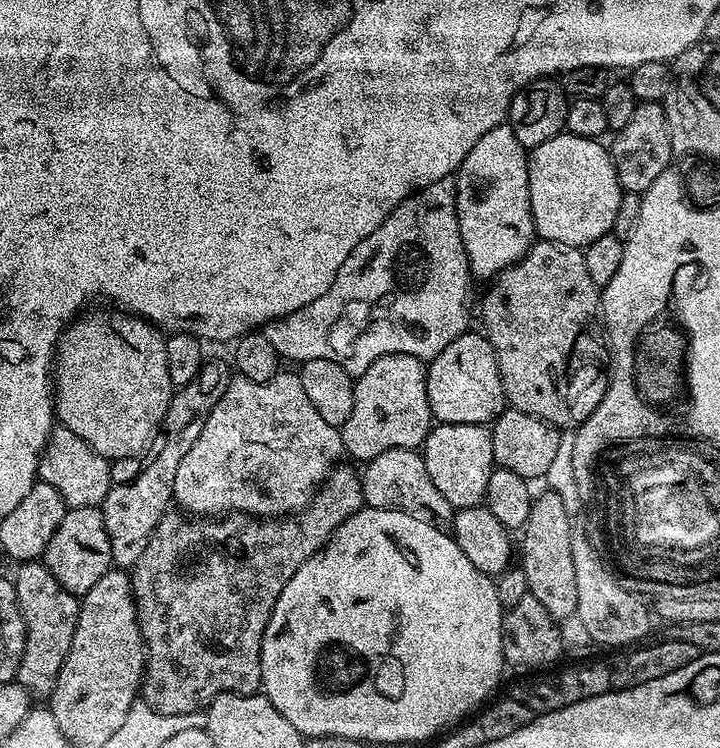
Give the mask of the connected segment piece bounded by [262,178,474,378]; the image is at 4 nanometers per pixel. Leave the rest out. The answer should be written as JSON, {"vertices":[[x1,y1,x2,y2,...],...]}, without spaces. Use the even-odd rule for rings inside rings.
{"vertices":[[452,178,439,180,422,190,418,190,414,195,407,196,388,215,386,222,382,222,382,226,378,226,378,230,374,230,374,234,370,234,370,238,362,238,362,242,358,242,358,246,354,246,350,258,346,258,346,262,342,262,330,290,326,290,326,294,322,294,322,298,314,298,314,302,310,302,310,306,302,306,302,310,298,310,294,314,283,316,280,320,273,320,271,324,265,324,262,331,266,338,270,338,274,350,278,350,278,354,285,361,303,362,317,360,324,356,328,360,338,362,338,366,345,368,354,378,362,375,366,370,370,370,370,366,374,366,374,362,378,362,378,358,382,358,386,354,410,354,418,357,419,360,430,362,435,356,442,354,442,350,446,350,446,346,450,346,450,342,454,342,454,338,469,331,468,295,472,292,472,283,474,283,472,268,468,264,466,246,462,242,462,234,458,226,456,181]]}

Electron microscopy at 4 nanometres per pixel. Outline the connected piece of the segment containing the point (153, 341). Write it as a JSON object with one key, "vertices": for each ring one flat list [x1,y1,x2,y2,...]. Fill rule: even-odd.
{"vertices":[[108,308,77,316,61,332,54,357,54,416,63,427,74,430,78,438,102,454,102,458,115,462,142,456,152,447,153,438,164,425,174,387,166,360,165,333,140,316]]}

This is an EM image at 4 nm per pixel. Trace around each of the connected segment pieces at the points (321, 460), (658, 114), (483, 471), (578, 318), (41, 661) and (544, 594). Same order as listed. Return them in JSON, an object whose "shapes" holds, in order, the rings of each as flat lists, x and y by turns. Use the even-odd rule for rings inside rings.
{"shapes":[[[281,370,266,382,250,382,250,378,236,374,226,386,226,394,218,398,218,406,210,410,202,434,198,434,194,446,190,446,186,458,178,465,172,498,177,505,181,504,179,507,185,513,196,518,220,518,225,514,283,518,310,503,316,489,344,455,340,429,330,426,330,422,325,422,322,414,314,410,295,371]],[[637,103,634,115,626,126,615,133,610,143,614,170,618,174,618,182,624,192,644,193,654,186,658,174,662,174,672,162,670,131,667,129,668,119,663,103]],[[442,424,429,428,422,445,426,474,438,486,453,509,475,508,484,504,486,486,496,463,491,431,482,424]],[[537,241,536,243,533,243,532,248,525,256,523,256,523,258,518,261,517,264,511,264,511,266,509,266,505,272,501,272,500,275,495,277,495,279,493,279,489,284,492,285,489,286,488,293,485,294,484,301,482,301,480,304,480,316,482,319,484,319,484,328,482,327,482,332,483,335,488,337,488,341,492,344,492,348,496,352,496,361,500,367,500,381,504,387,505,401,507,401,511,407,522,410,531,416,537,416,539,420,545,420,548,424,552,424,555,428,557,428,557,430,575,430,579,428,580,425,584,423,586,418,590,418,590,414,598,406,598,402,602,402,604,392,608,388,608,378,610,375,610,345,606,339,606,329,601,316,602,309,600,306,600,297,602,292,601,289,596,287,595,282,590,278,590,274,586,271,586,258,584,257,583,251,578,248,562,247,559,244,553,243,552,241]],[[29,560,17,568,20,569,14,575,14,583,20,613,26,622,26,646,16,671,16,680,29,696,48,698,62,670,62,662,66,662,66,654,70,654,70,642,74,642,80,600,72,592,67,592,40,560]],[[543,491,535,497,530,510,530,518,522,529,522,561,520,567,526,574,529,595,538,598,538,602,546,607,553,619,563,620,576,613,578,602,578,588,576,586,576,570,572,559,572,540,576,536,572,530,572,514,566,510,562,498,553,492]]]}

